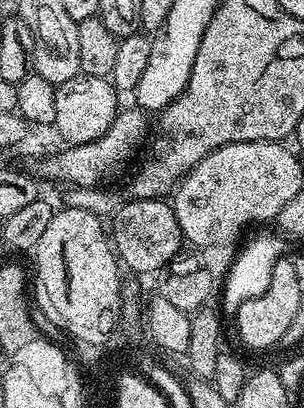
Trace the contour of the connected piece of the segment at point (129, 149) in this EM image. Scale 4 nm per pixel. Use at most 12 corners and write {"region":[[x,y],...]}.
{"region":[[120,109],[87,144],[37,164],[42,179],[96,189],[117,177],[147,130],[146,113]]}

